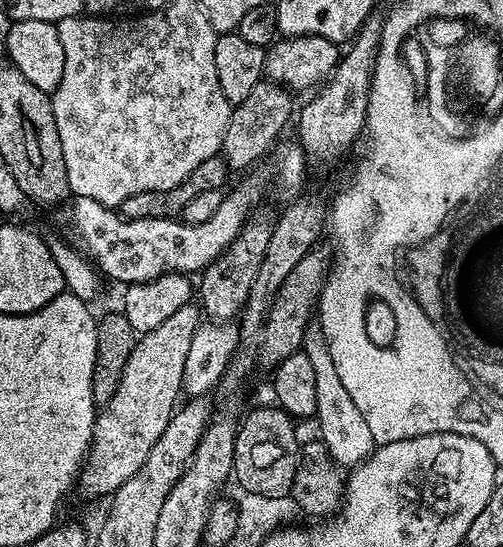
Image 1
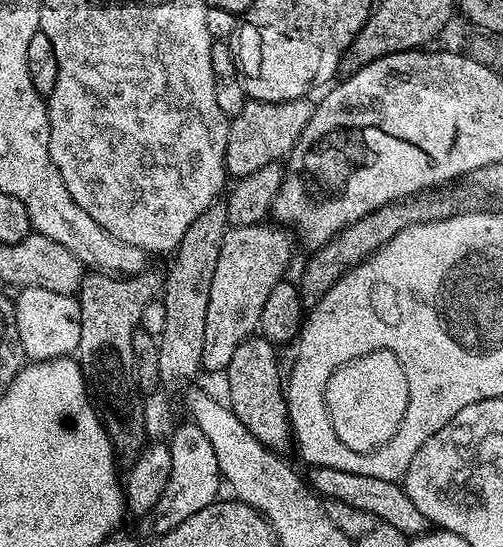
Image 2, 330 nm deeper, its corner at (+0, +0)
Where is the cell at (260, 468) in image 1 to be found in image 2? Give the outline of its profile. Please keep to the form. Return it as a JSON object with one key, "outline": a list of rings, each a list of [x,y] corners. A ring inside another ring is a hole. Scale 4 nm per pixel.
{"outline":[[[253,334],[234,350],[234,358],[230,358],[230,366],[226,370],[228,376],[228,398],[232,412],[238,421],[249,430],[250,434],[268,449],[280,454],[283,448],[293,443],[292,427],[288,417],[288,407],[284,397],[282,368],[276,361],[277,345],[271,344],[259,334]]]}

